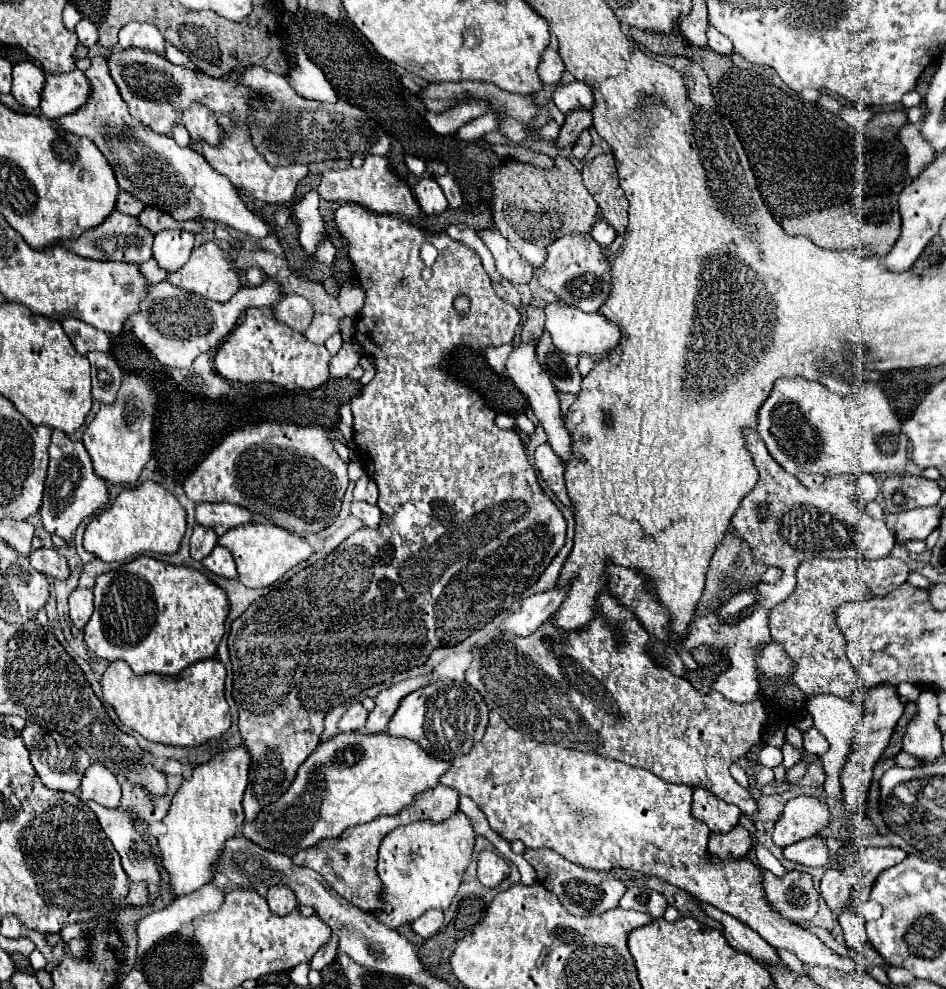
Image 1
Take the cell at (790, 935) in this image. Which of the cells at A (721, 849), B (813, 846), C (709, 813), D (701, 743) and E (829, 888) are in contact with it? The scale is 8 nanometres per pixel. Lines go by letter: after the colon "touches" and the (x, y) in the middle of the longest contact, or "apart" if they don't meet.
A: touches (718, 856)
B: apart
C: touches (696, 816)
D: touches (587, 752)
E: apart

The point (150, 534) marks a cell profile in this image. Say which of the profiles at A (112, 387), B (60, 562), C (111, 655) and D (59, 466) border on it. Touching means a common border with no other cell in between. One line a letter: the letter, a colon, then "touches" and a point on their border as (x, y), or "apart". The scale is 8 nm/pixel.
A: apart
B: apart
C: touches (133, 557)
D: touches (101, 509)

